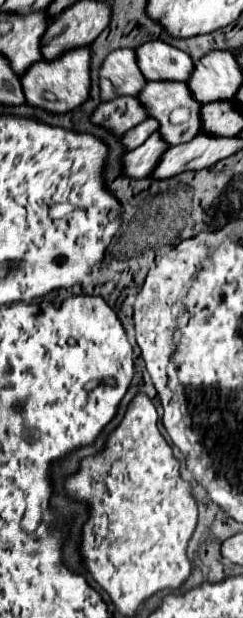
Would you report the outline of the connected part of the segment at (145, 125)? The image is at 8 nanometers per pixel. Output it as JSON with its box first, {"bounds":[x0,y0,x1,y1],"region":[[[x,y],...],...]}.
{"bounds":[121,119,155,151],"region":[[[145,119],[143,123],[139,123],[137,127],[129,129],[129,131],[121,137],[121,145],[125,147],[125,151],[131,151],[131,149],[143,145],[145,139],[147,139],[153,131],[155,131],[155,121],[147,121],[147,119]]]}

